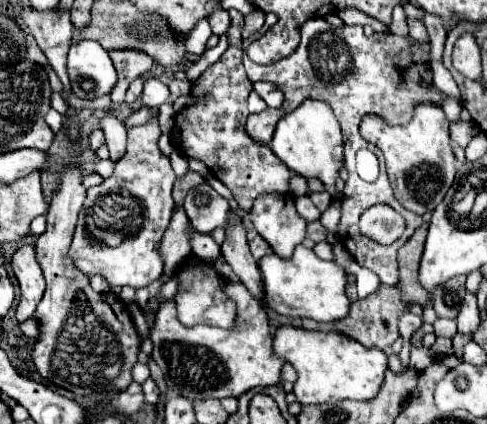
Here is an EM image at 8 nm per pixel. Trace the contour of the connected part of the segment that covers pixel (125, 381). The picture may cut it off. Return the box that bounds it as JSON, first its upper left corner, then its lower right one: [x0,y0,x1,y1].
[32,164,138,394]

